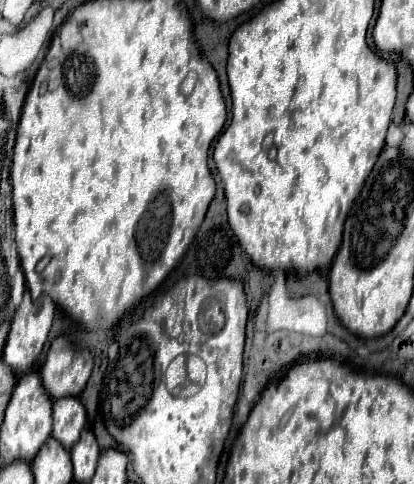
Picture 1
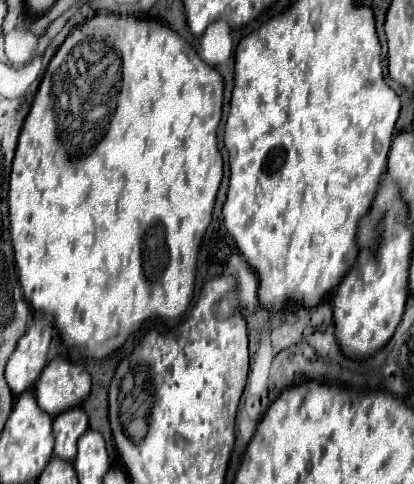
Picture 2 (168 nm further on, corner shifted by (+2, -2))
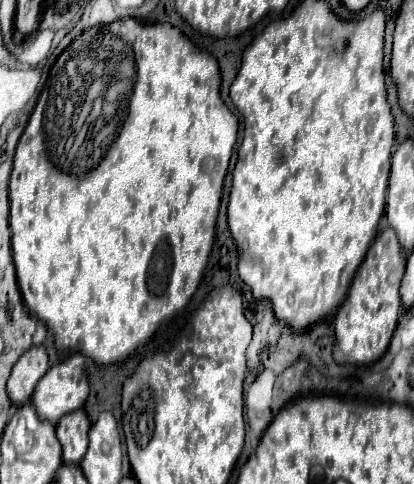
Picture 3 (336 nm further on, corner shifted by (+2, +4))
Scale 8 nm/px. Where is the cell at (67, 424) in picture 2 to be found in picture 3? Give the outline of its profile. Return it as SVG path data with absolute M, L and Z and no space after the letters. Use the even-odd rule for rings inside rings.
M82 408L80 412L64 416L64 420L60 420L60 424L56 426L56 436L62 444L66 464L80 464L80 460L84 458L84 452L88 450L88 430L90 420Z

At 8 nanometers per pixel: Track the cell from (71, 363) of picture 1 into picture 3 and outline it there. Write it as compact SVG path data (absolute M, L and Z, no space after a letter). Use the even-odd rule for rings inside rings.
M74 354L70 358L66 358L64 362L52 366L46 376L38 382L34 396L32 396L32 404L36 408L36 414L40 416L40 420L48 420L50 424L58 424L58 420L78 408L84 406L88 398L88 376L84 370L84 356Z

